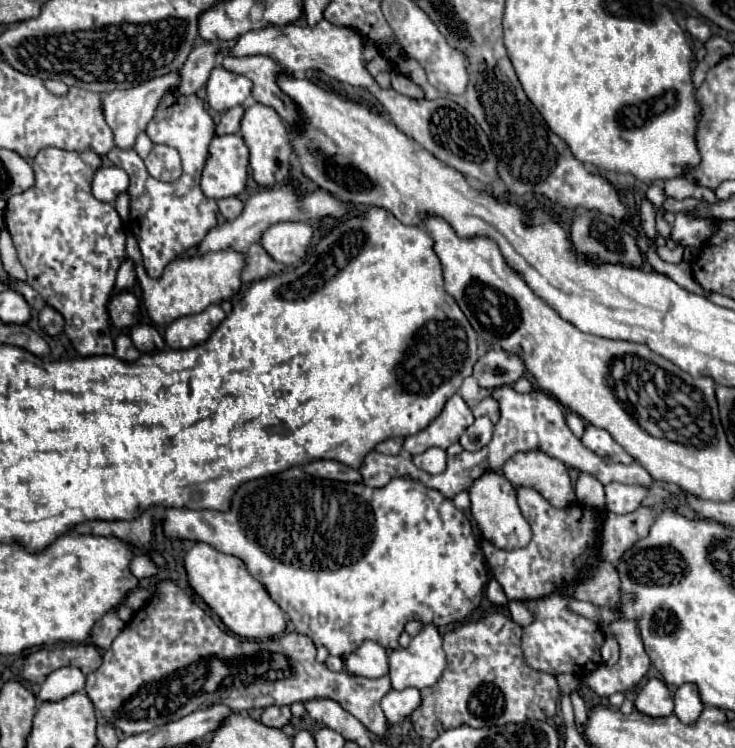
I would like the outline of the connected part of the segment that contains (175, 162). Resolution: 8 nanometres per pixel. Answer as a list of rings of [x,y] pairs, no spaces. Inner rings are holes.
[[[155,146],[145,158],[145,166],[149,174],[161,182],[173,182],[181,174],[179,152],[169,146]]]

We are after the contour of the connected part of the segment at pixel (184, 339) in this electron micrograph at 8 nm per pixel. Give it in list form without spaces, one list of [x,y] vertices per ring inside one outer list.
[[[215,304],[199,314],[177,318],[175,322],[171,322],[167,326],[165,342],[173,350],[203,344],[215,330],[215,326],[219,326],[219,322],[223,322],[223,318],[225,318],[225,312],[221,310],[221,306],[215,306]]]

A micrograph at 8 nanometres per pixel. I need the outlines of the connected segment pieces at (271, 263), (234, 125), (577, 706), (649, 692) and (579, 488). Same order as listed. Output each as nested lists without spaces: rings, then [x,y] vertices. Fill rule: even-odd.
[[[251,244],[249,250],[245,252],[245,260],[247,260],[247,266],[241,274],[241,280],[247,284],[247,282],[255,282],[255,280],[261,280],[261,278],[267,278],[271,274],[281,274],[285,270],[283,264],[275,262],[265,250],[261,244]]]
[[[235,106],[235,108],[227,110],[227,112],[223,112],[221,122],[217,124],[217,134],[235,134],[235,132],[239,132],[243,112],[245,112],[243,106]]]
[[[573,690],[569,696],[571,696],[573,710],[575,710],[577,730],[579,730],[579,732],[583,732],[583,724],[585,724],[585,720],[587,720],[587,708],[585,708],[585,702],[583,702],[583,698],[579,696],[579,692],[577,692],[577,690]]]
[[[653,678],[637,694],[635,708],[647,716],[671,716],[673,714],[673,696],[663,680]]]
[[[579,474],[575,494],[577,494],[577,502],[581,502],[581,504],[587,504],[587,506],[597,508],[597,510],[601,510],[605,506],[603,484],[589,474]]]

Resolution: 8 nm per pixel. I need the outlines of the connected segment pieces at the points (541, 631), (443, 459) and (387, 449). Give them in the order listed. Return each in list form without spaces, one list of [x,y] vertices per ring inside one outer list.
[[[549,600],[541,602],[535,610],[535,620],[523,628],[523,658],[525,662],[539,672],[549,674],[575,674],[579,678],[597,670],[601,660],[601,646],[605,634],[597,622],[583,618],[571,610],[567,610],[567,600]]]
[[[431,448],[431,450],[425,450],[423,454],[413,456],[413,462],[417,468],[421,468],[429,474],[439,474],[447,466],[447,454],[441,448]]]
[[[389,438],[389,440],[381,442],[381,444],[377,444],[375,450],[379,450],[381,454],[391,454],[391,456],[395,456],[395,454],[401,452],[401,448],[403,448],[403,438]]]

